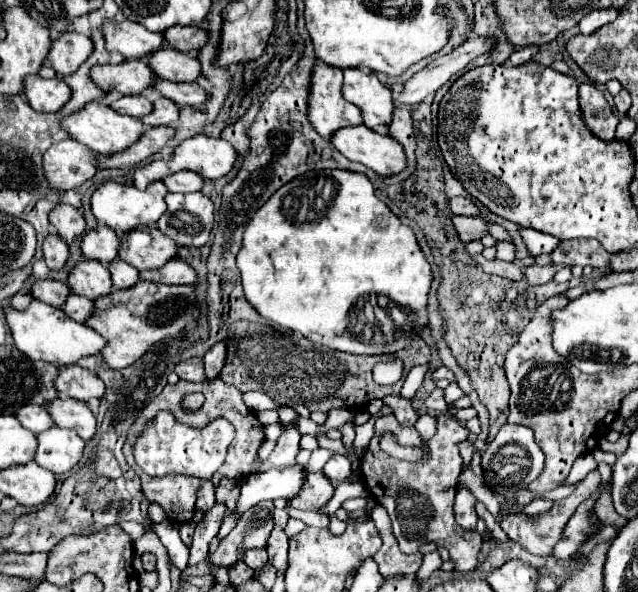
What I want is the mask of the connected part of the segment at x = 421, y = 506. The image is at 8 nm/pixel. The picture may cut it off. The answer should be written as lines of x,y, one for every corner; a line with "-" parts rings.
381,415
375,419
375,437
371,439
361,465
363,479
367,489
375,495
375,499
387,509
393,521
393,533
399,541
399,549
409,555
417,553
423,543
439,543
451,553
451,561
455,563
455,573
471,573
479,565
479,553
483,539
477,531
461,529
453,519
453,501
457,493
457,477
463,465
459,455
459,443
467,439
469,431
451,415
437,417
437,433
429,439
429,461
399,461
381,451
379,441
383,433
395,435
399,445
423,445
421,435
413,427
403,427
397,423
395,415

